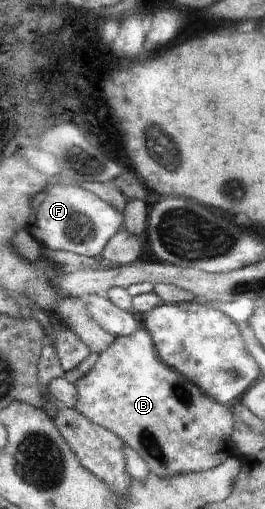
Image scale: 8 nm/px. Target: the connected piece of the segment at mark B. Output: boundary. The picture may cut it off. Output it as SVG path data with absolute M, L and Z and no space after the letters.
M143 326L133 335L116 337L105 351L99 353L98 360L77 380L75 387L76 404L67 406L119 436L124 444L132 447L145 460L150 473L156 476L169 477L178 473L207 471L228 457L237 455L230 439L235 422L230 408L216 402L183 374L164 364L157 355L149 332Z

